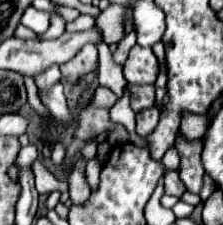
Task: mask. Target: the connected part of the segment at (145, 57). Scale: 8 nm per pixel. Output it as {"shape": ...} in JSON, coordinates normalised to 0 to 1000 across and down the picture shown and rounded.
{"shape":[[[601,200],[556,280],[556,342],[574,369],[691,369],[709,333],[709,262],[673,209]]]}

